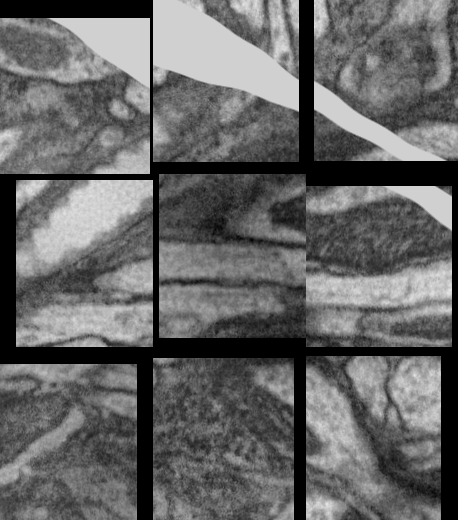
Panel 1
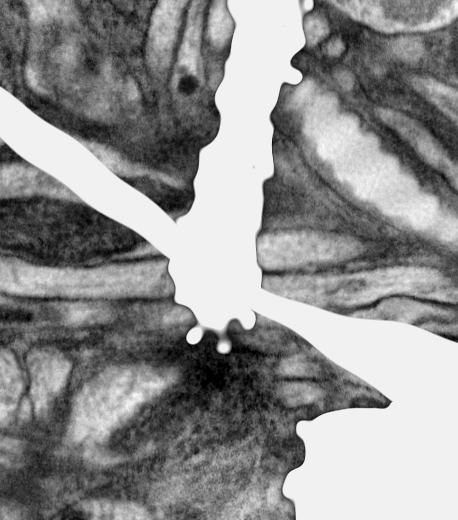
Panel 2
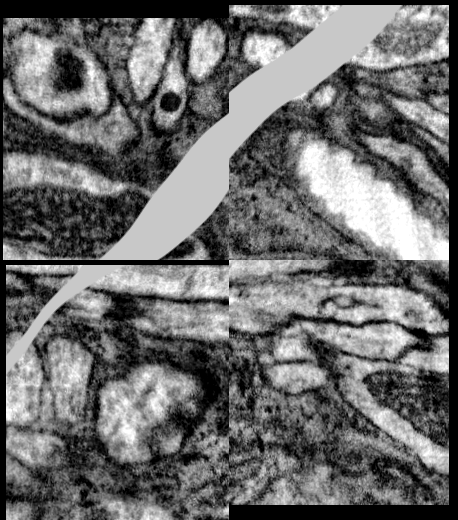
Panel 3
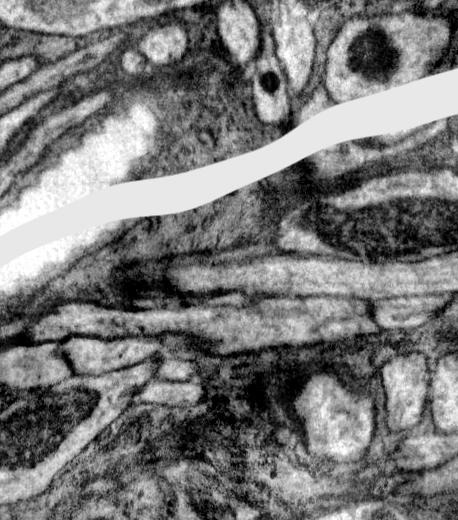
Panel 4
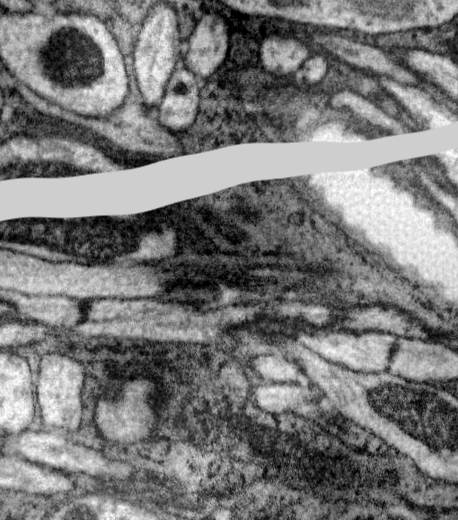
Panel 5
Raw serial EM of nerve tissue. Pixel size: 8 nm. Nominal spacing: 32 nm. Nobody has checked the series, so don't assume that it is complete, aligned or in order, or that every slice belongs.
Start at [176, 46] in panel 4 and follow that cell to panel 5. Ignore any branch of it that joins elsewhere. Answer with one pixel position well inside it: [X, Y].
[281, 54]

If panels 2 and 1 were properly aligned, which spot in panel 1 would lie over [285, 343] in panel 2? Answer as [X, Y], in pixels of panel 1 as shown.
[168, 331]

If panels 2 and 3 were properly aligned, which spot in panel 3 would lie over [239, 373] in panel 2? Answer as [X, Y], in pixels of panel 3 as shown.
[241, 356]

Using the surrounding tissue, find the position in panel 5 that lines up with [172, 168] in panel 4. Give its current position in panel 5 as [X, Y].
[280, 202]

